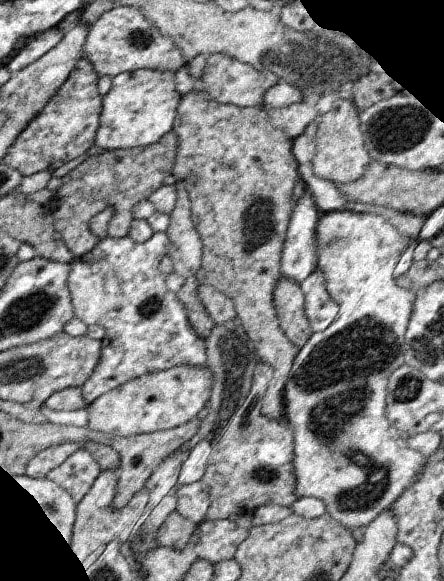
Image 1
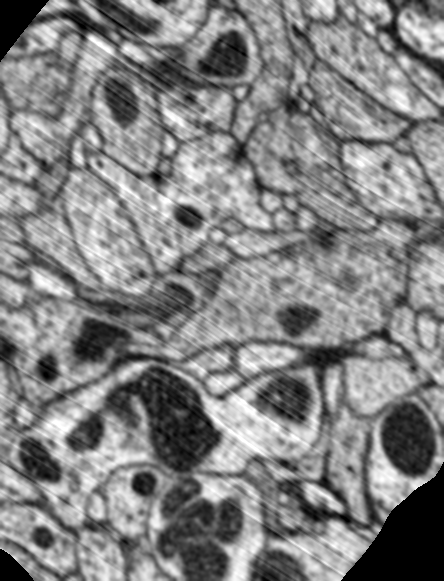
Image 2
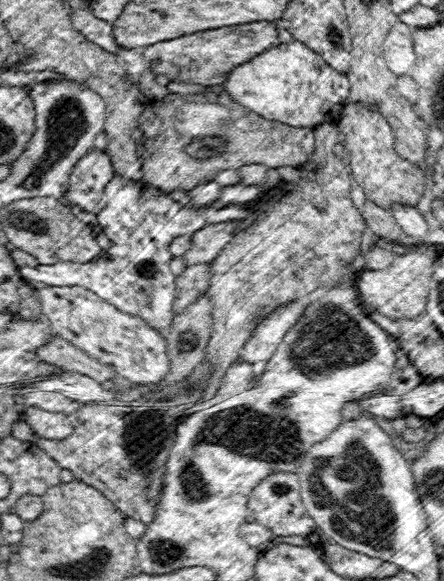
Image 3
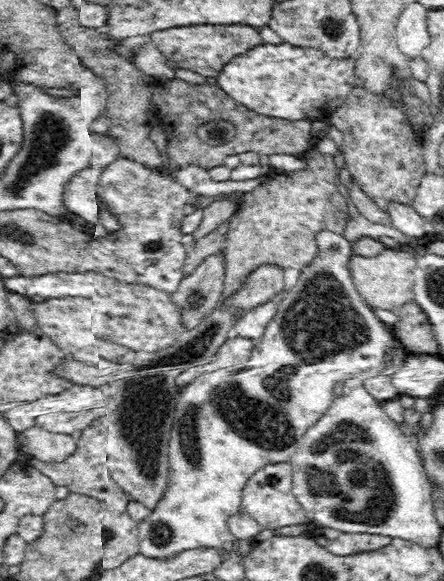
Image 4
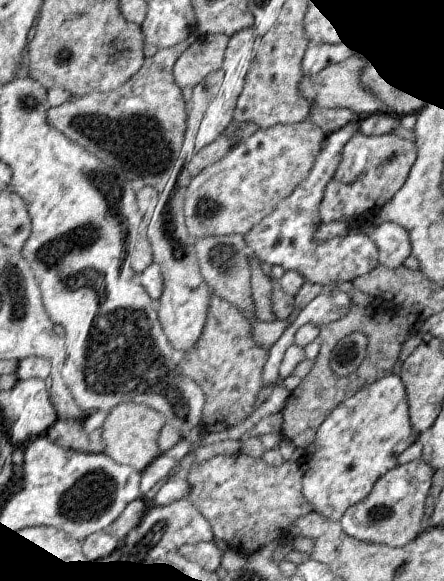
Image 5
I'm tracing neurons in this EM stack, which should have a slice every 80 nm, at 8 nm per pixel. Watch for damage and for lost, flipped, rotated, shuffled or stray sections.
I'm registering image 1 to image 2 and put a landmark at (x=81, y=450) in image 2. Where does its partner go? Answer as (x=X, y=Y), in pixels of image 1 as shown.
(x=361, y=456)

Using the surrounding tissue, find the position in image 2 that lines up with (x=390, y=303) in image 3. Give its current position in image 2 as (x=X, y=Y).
(x=350, y=393)

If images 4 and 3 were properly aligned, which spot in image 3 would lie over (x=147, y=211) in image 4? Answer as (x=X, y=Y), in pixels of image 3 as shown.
(x=133, y=231)

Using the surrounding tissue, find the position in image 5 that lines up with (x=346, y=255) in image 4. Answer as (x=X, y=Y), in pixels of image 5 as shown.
(x=170, y=413)

